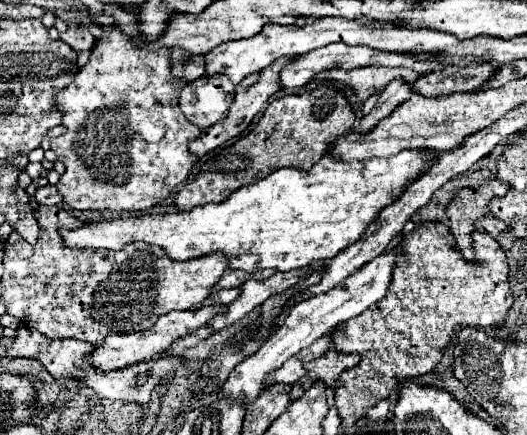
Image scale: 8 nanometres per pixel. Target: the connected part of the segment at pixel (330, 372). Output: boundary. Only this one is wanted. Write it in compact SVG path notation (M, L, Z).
M330 347L328 353L324 353L320 359L314 359L312 363L306 365L306 377L312 379L310 383L322 381L328 389L336 389L336 377L342 371L356 367L358 363L360 359L356 353L344 355L344 353L338 353L334 347Z

